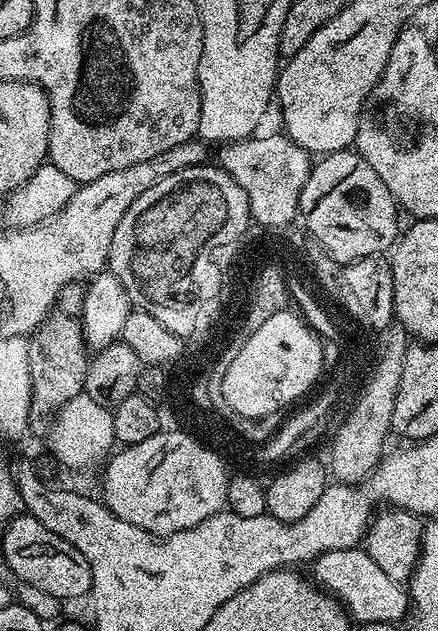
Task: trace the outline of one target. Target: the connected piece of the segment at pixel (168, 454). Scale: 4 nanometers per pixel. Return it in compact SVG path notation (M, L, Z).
M174 429L159 430L157 435L148 437L148 441L132 443L118 450L105 460L100 499L113 515L128 521L128 525L136 525L155 537L165 537L184 529L192 529L192 525L200 525L200 521L226 507L223 484L228 477L220 472L218 461L210 455L210 451L203 451L197 443L182 438Z

